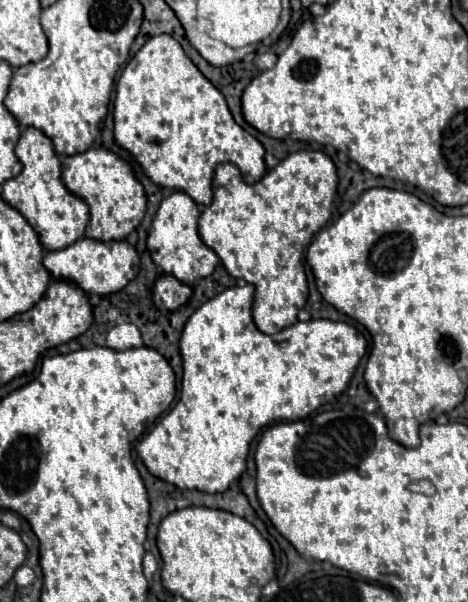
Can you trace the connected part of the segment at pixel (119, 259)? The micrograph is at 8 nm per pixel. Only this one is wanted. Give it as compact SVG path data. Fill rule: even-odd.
M80 238L72 246L44 256L44 268L50 272L52 280L66 280L76 284L88 296L108 296L122 290L138 274L138 252L126 242L98 242L90 238Z

